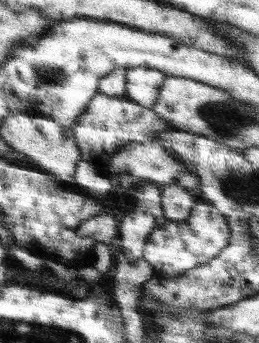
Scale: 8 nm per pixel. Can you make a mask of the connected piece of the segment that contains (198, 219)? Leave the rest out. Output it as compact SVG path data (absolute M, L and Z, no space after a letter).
M198 200L186 220L168 220L165 225L151 231L142 258L151 264L155 276L179 276L187 270L209 263L229 243L230 237L225 216L208 202Z

